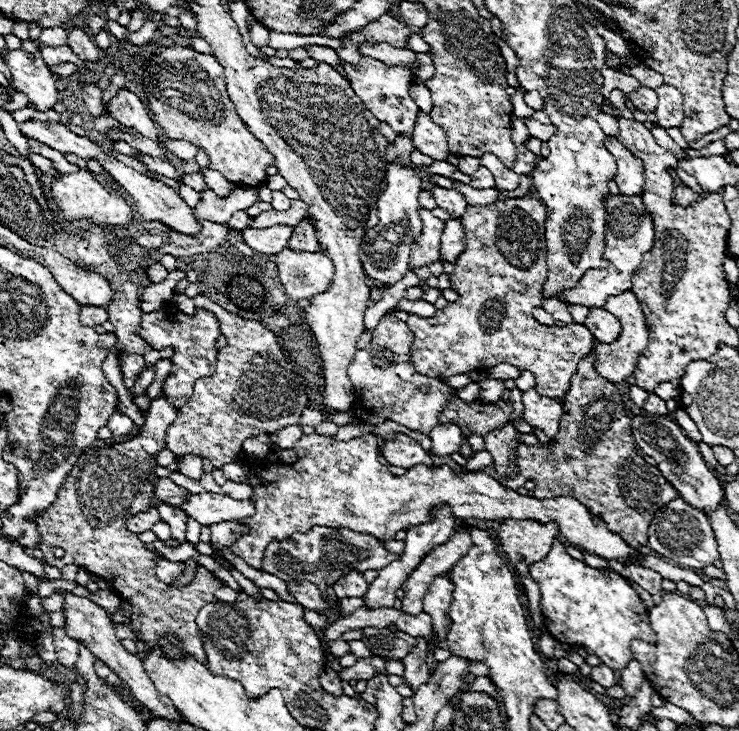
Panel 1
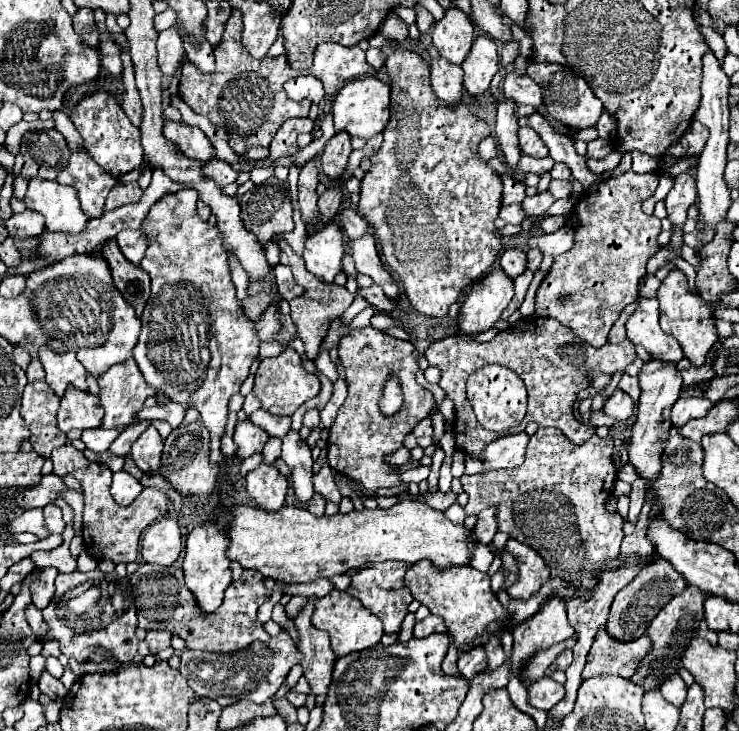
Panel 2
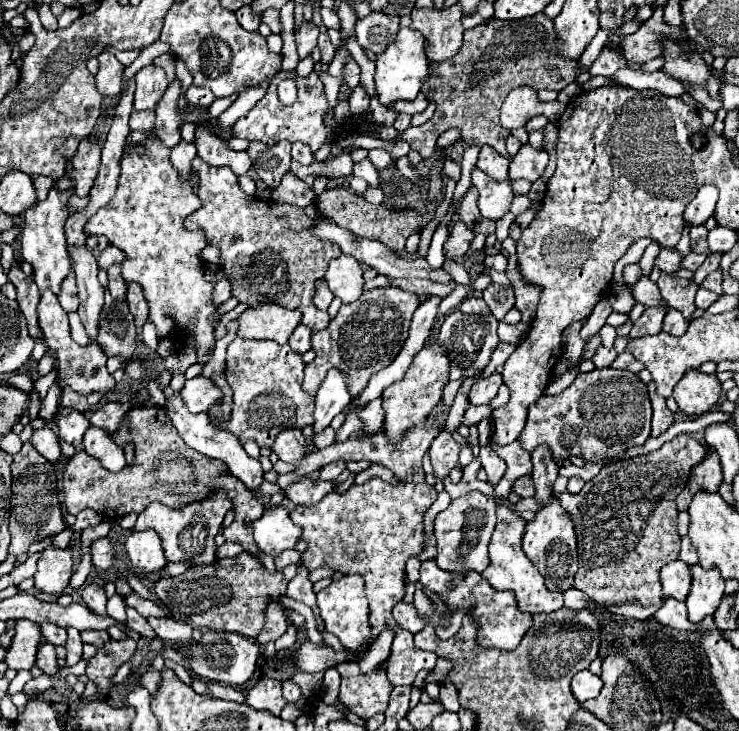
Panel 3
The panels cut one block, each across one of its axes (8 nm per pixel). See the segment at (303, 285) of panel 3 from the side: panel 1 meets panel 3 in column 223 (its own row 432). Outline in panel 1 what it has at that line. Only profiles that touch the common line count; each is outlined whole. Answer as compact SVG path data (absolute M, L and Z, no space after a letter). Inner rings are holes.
M200 294L192 300L196 306L214 312L228 346L218 352L216 374L196 380L190 400L178 410L178 418L168 428L166 448L176 456L198 454L210 460L212 466L222 468L236 458L248 436L272 434L290 424L298 424L304 406L310 406L310 402L304 378L292 372L280 350L280 339L273 332L256 320L244 320L226 312Z

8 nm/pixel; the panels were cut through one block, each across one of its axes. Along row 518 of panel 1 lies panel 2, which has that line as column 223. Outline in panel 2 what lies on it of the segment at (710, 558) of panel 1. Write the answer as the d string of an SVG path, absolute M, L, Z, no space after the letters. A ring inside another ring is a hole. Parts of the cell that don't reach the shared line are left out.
M282 630L276 638L272 638L272 654L260 656L260 660L252 660L248 666L248 654L246 650L228 652L228 654L212 654L212 652L200 652L200 650L184 650L180 654L180 674L188 680L188 686L196 692L198 698L210 698L216 700L222 708L238 702L238 700L252 700L252 702L264 702L272 698L278 688L284 684L288 672L292 666L302 662L302 654L298 651L290 634Z

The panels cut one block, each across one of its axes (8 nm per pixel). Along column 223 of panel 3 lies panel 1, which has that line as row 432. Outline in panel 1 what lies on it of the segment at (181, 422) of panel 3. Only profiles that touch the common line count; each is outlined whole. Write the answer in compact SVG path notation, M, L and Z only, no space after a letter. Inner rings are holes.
M438 424L428 436L432 440L430 452L436 456L454 454L462 446L462 432L456 424Z

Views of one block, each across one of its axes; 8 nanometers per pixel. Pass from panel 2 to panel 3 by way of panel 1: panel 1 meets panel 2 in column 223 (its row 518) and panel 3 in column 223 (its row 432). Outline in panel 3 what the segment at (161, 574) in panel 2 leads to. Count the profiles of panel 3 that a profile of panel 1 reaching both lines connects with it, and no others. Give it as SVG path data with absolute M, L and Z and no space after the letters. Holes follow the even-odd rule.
M242 552L236 558L220 558L208 566L192 566L174 578L164 576L154 584L154 592L176 620L188 622L196 628L238 632L256 640L266 622L264 612L268 608L268 600L280 602L286 594L286 586L288 580L282 572L269 574L256 556Z

